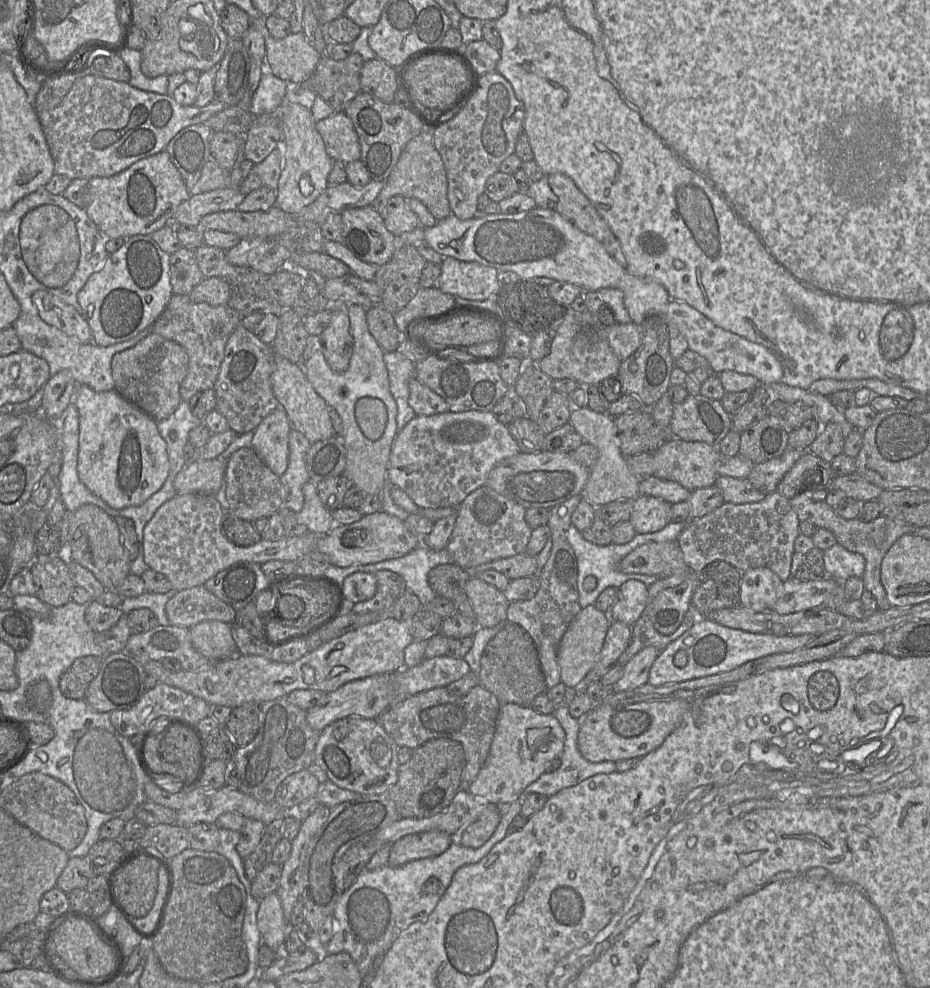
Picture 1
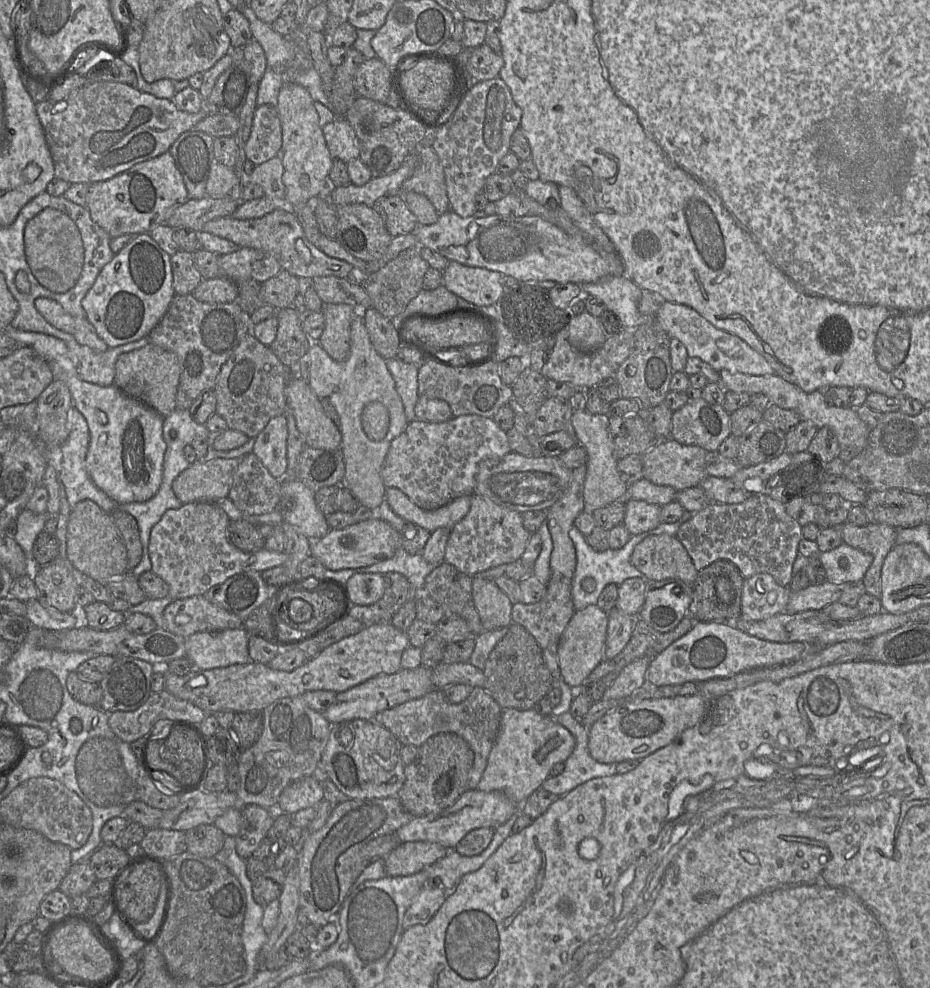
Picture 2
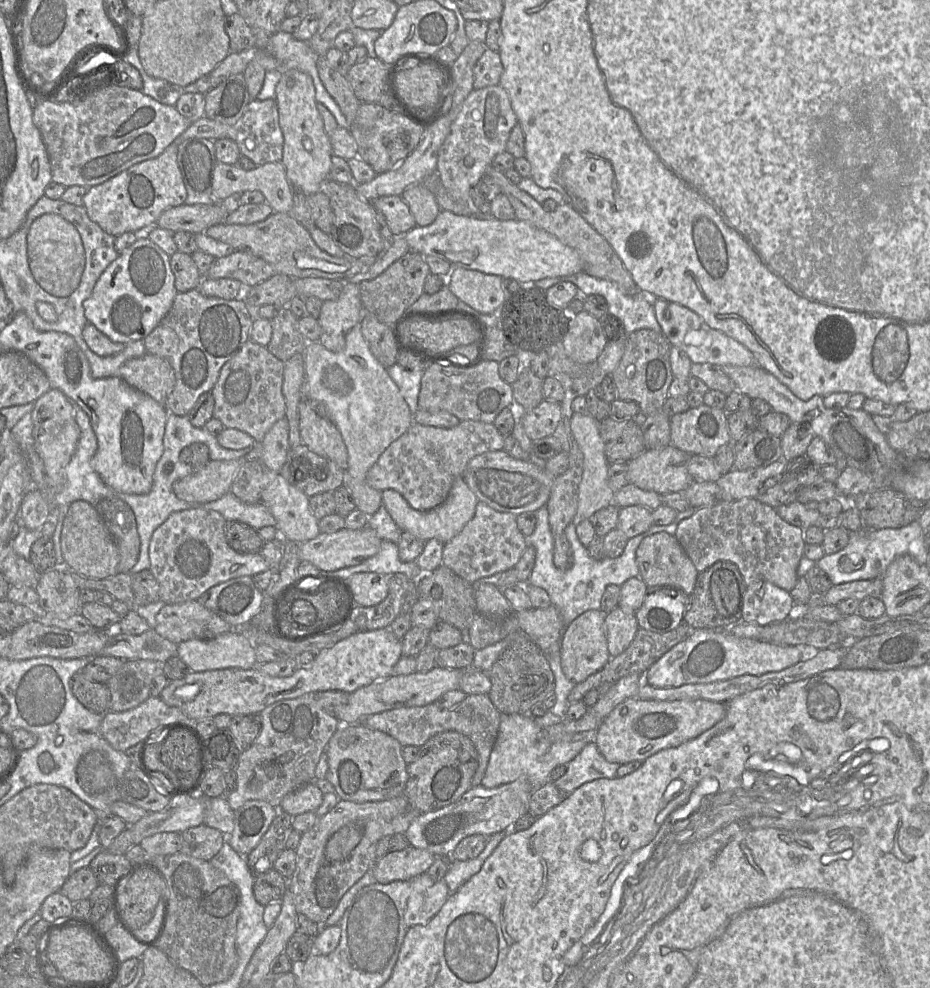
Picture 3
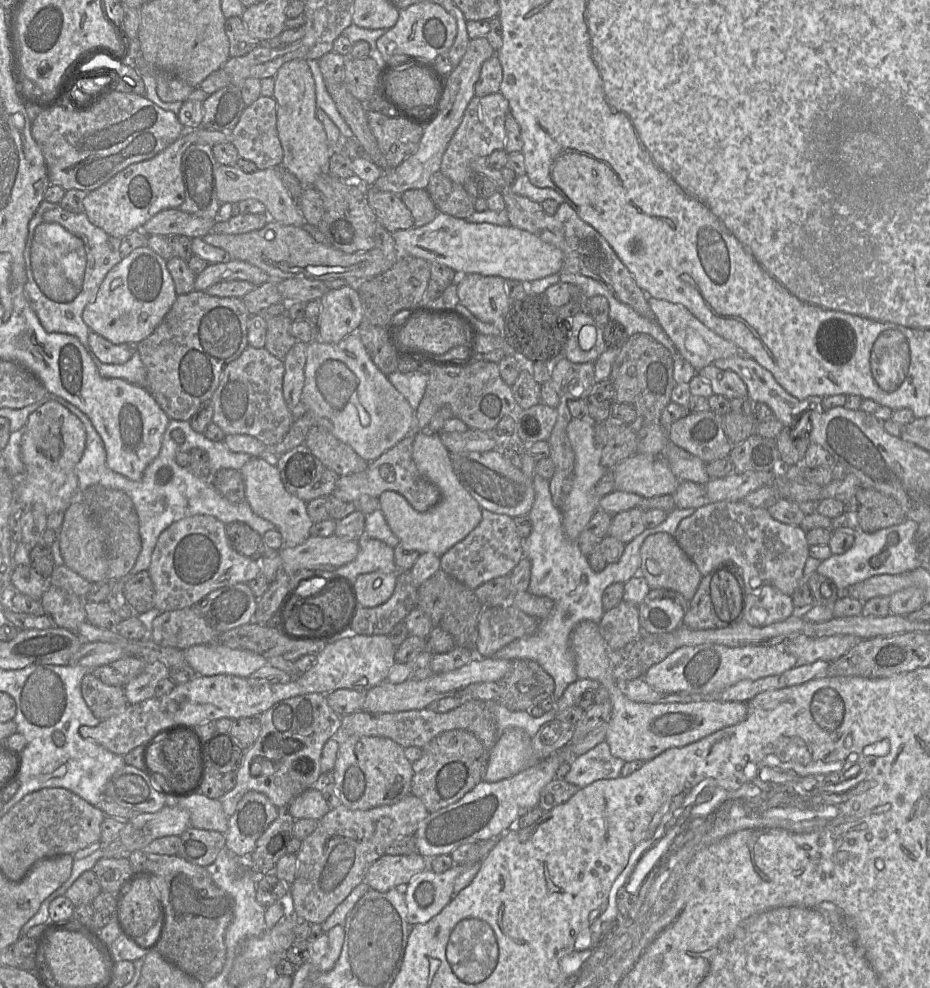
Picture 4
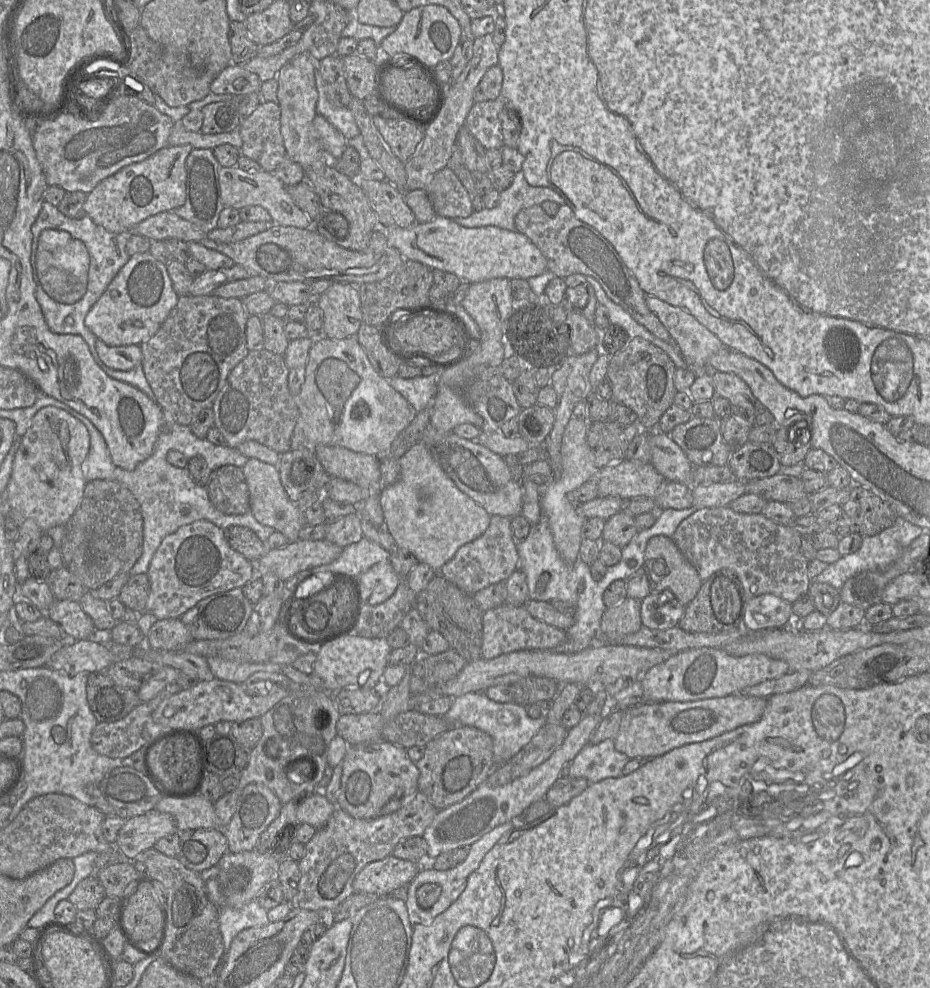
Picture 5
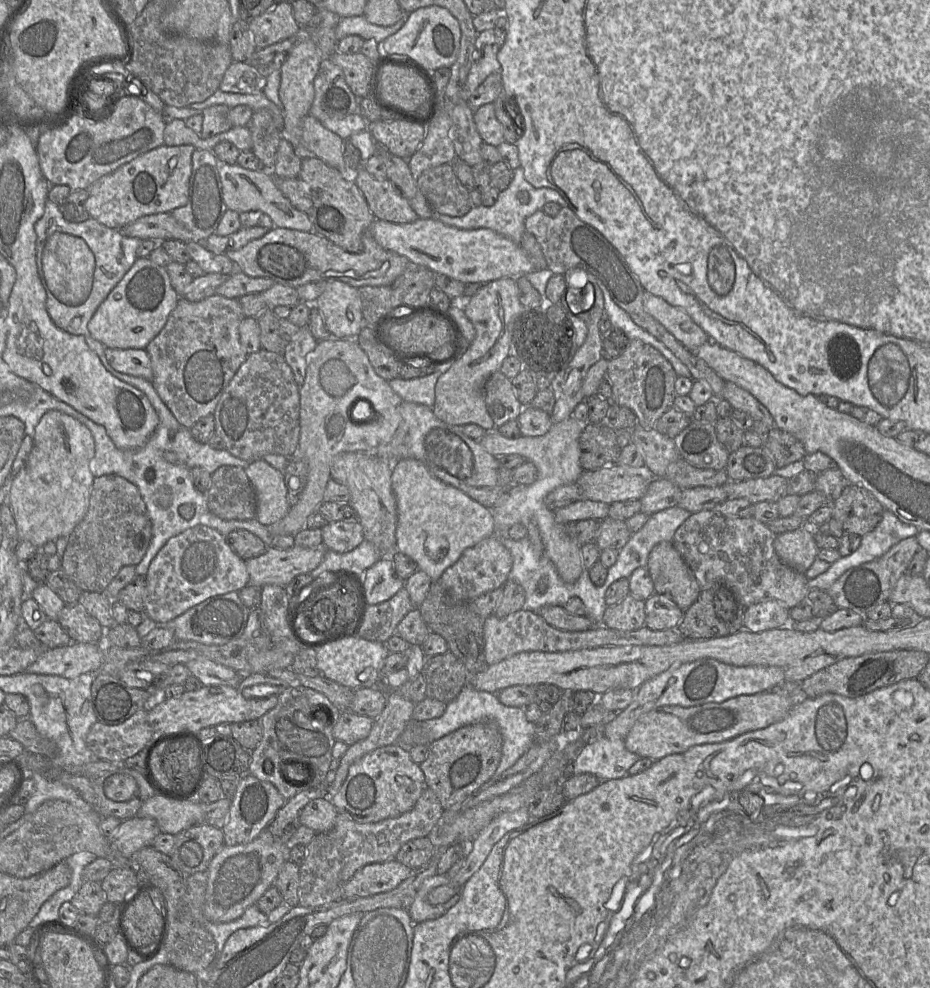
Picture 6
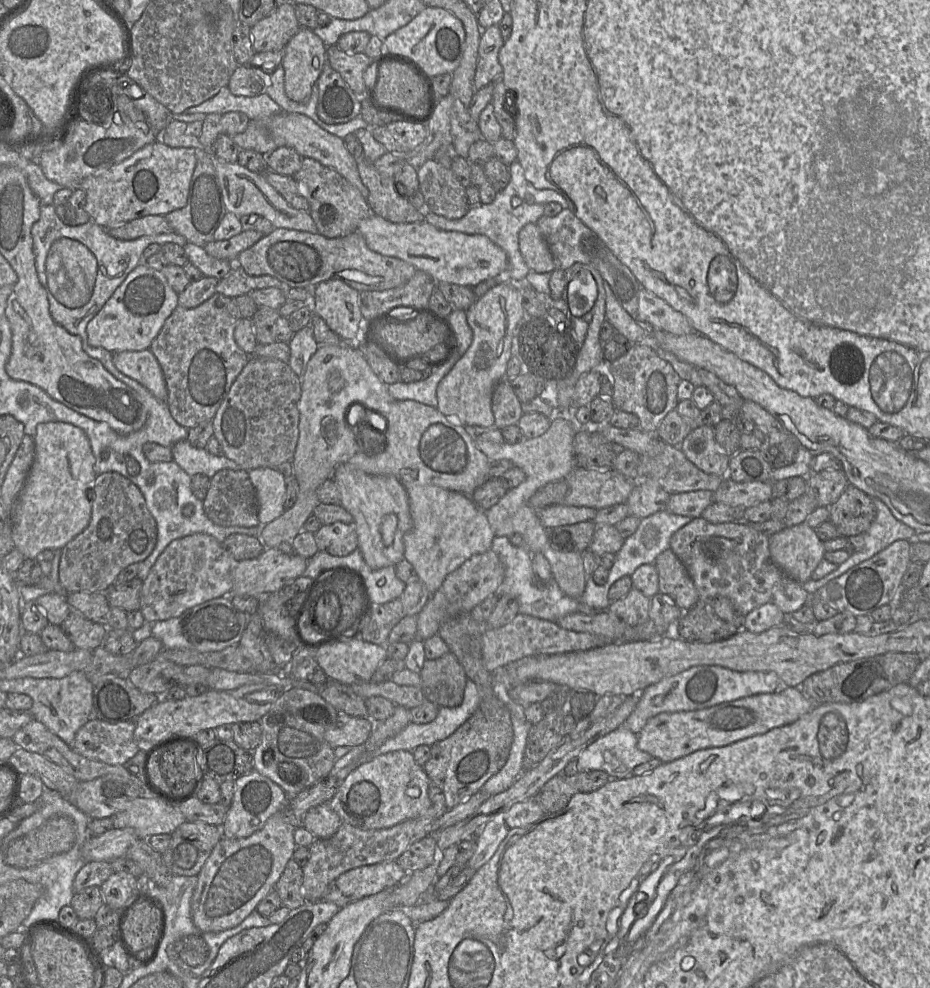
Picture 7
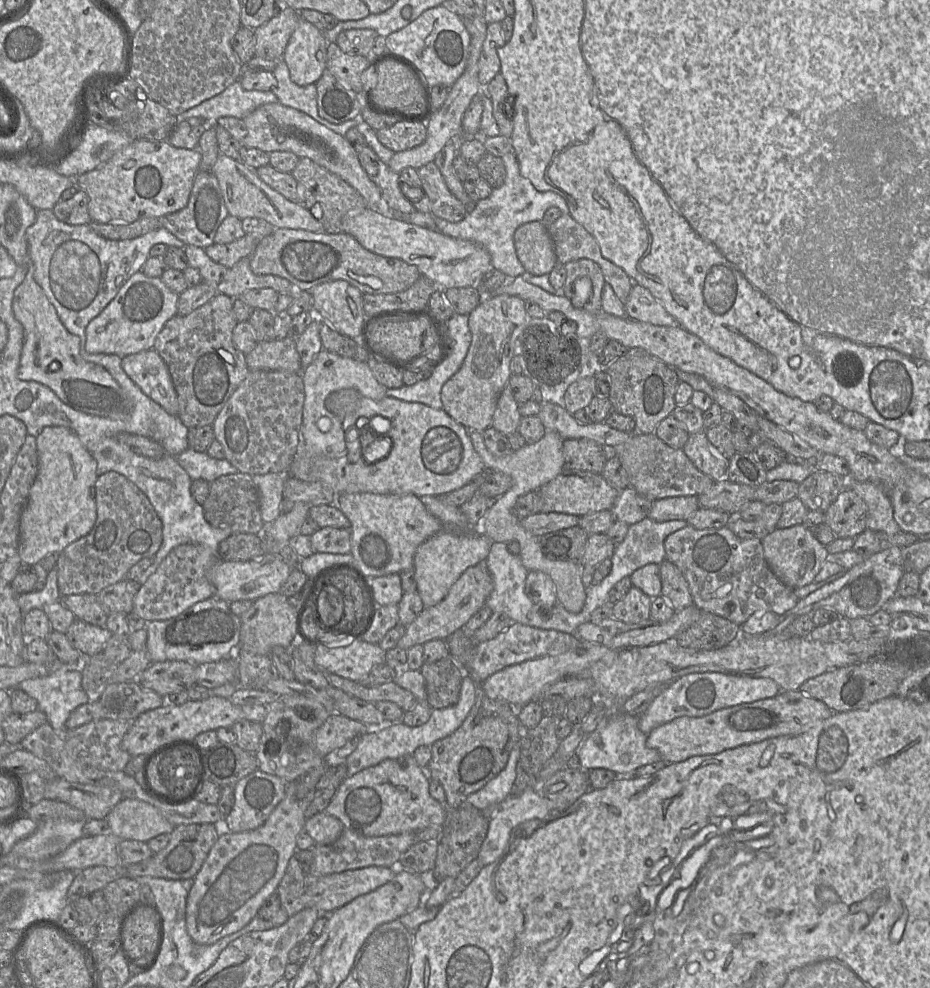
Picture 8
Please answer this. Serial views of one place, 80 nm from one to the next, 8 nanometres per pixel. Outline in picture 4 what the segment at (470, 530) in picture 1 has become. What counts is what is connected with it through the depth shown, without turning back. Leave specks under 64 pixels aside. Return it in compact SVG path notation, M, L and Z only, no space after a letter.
M482 509L478 526L441 556L441 570L475 590L485 582L510 575L524 557L523 541L512 517Z

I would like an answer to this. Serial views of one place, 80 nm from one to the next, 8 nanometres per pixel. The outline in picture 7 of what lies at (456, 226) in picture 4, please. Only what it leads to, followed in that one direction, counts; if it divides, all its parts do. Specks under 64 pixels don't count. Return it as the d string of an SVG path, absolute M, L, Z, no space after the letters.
M375 214L362 220L357 231L372 251L399 258L413 265L416 270L429 274L437 283L447 282L474 287L487 279L504 279L508 267L505 251L483 234L445 231L426 221L392 223Z

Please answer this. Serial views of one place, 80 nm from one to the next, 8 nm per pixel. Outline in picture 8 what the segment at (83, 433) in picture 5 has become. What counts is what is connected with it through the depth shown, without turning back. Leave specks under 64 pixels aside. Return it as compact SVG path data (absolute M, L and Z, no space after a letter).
M47 426L36 437L38 473L30 489L27 503L20 518L18 553L23 565L35 565L49 554L60 554L69 544L88 534L96 517L95 483L97 462L79 437L63 426Z

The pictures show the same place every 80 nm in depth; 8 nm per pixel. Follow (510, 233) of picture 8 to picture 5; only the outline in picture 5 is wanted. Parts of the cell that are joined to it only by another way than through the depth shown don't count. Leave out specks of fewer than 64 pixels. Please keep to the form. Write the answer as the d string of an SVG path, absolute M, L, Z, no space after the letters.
M521 170L514 175L512 184L501 191L494 208L473 211L466 218L453 218L461 226L475 228L481 226L497 226L516 231L515 217L519 211L545 201L553 201L558 205L565 204L564 199L549 187L531 186Z

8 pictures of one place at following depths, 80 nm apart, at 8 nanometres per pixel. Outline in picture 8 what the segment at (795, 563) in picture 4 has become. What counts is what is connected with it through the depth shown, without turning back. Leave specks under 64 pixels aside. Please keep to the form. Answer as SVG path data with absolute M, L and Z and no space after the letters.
M687 525L671 534L664 542L666 559L672 562L686 579L693 604L701 611L711 612L735 624L742 624L757 611L771 611L782 616L799 601L795 590L783 584L771 571L760 539L742 539L728 526L698 530Z

